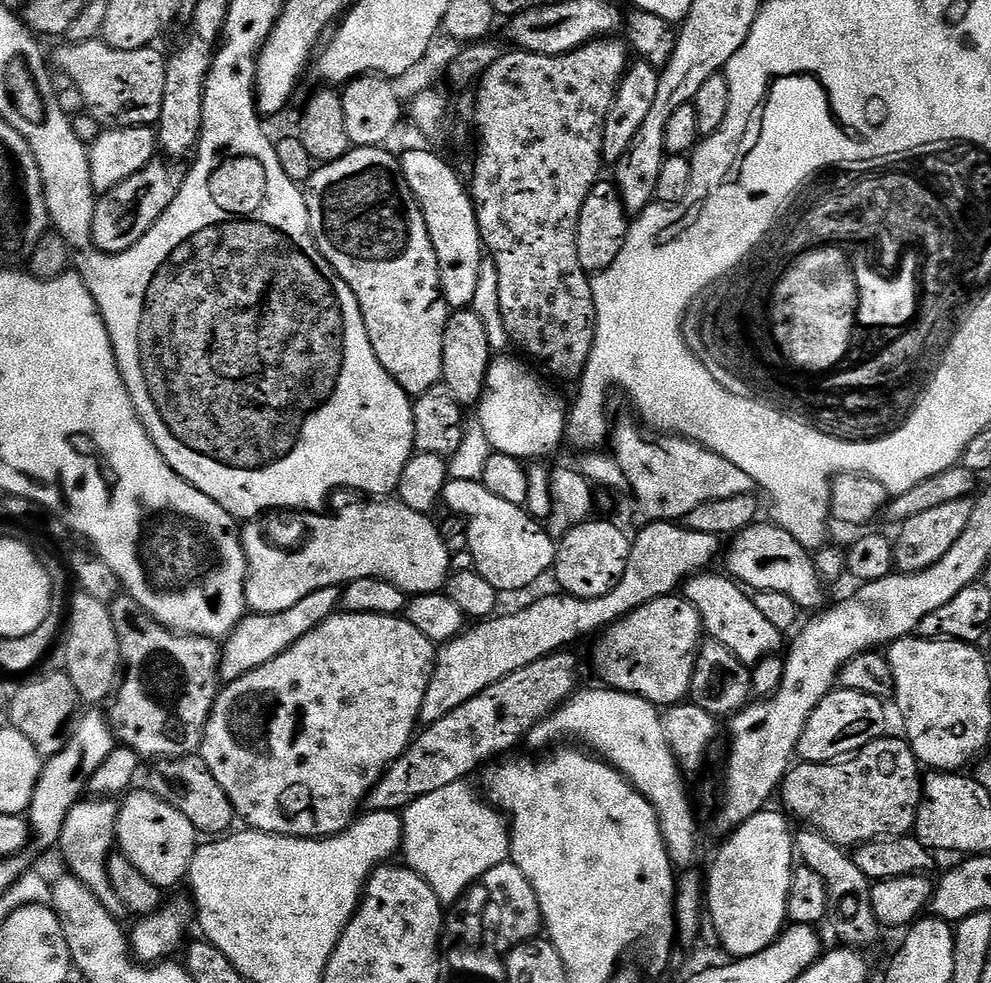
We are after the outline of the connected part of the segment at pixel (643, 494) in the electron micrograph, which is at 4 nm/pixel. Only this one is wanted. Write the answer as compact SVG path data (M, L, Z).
M632 416L622 417L617 424L615 421L610 452L618 462L623 483L632 487L632 496L636 499L641 514L645 516L645 521L680 522L702 502L718 502L718 498L738 498L738 494L751 496L757 491L756 480L750 478L746 470L734 466L734 462L722 458L722 454L711 452L706 446L687 436L645 430L638 423L637 417Z

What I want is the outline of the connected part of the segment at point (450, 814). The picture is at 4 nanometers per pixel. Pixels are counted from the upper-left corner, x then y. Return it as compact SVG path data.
M459 780L450 786L442 786L442 790L434 790L434 794L426 794L426 798L418 798L410 802L410 806L402 812L403 863L414 869L428 883L430 890L438 894L441 905L444 906L454 903L475 880L476 883L483 881L485 874L494 870L494 866L505 863L510 856L510 828L505 817L470 785L471 783Z

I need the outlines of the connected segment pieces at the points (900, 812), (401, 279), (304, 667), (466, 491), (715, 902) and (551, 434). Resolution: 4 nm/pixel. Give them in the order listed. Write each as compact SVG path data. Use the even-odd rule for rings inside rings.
M893 734L885 735L879 740L870 742L866 746L859 748L857 752L853 752L851 756L835 761L831 764L809 764L807 762L797 763L795 766L789 767L787 774L784 776L784 782L778 789L778 800L782 805L783 811L787 813L789 817L801 820L801 825L807 826L811 831L820 832L826 838L830 838L830 842L834 842L839 848L845 850L855 849L862 844L869 844L871 840L883 840L890 836L907 836L915 829L916 826L916 809L920 807L920 798L922 795L922 765L919 760L916 759L914 750L909 746L907 739L901 738L899 735L892 736Z
M384 146L375 148L353 147L342 158L338 158L329 164L321 164L317 167L314 175L306 181L306 191L304 201L308 207L308 217L310 218L310 230L318 250L330 262L330 266L350 286L354 298L358 298L358 306L362 310L362 322L366 326L366 334L370 338L370 346L374 346L374 354L378 362L392 375L394 382L402 386L402 390L410 398L415 398L426 394L430 386L441 383L444 379L444 331L446 322L450 315L450 309L445 300L440 295L440 271L438 270L438 254L434 250L434 242L430 242L430 230L426 230L426 218L406 182L406 174L402 174L400 156L397 153L387 152L389 149Z
M340 612L326 618L326 622L310 630L310 634L298 638L298 642L294 642L290 650L278 654L278 658L258 666L258 670L242 674L242 678L227 681L221 687L214 702L214 710L206 722L204 741L200 744L198 755L204 759L206 766L210 766L210 774L214 774L218 786L226 790L226 798L230 798L233 813L239 819L241 816L248 823L245 825L249 829L269 832L275 836L297 836L303 840L336 836L340 832L345 832L353 820L357 819L370 790L382 778L384 771L408 749L417 735L422 698L426 698L426 686L430 686L432 671L436 668L437 651L437 645L430 643L426 634L414 630L414 626L410 626L410 622L405 620L403 615Z
M449 479L444 484L441 503L446 504L454 513L466 516L466 542L474 562L473 567L497 592L517 590L533 582L540 574L553 569L556 561L557 543L547 529L527 509L516 503L503 501L490 491L483 481L472 479Z
M765 810L754 814L750 818L746 818L746 822L742 822L735 828L735 830L727 837L728 840L720 848L720 853L716 856L716 861L712 864L712 869L709 870L708 876L706 875L706 912L710 917L710 923L716 927L715 939L720 940L720 944L729 952L729 957L743 958L746 956L753 956L762 950L766 950L766 946L770 946L776 941L781 932L786 927L788 919L788 911L786 910L786 902L790 894L790 882L792 881L792 870L794 867L794 828L791 828L789 817L783 811L771 812Z
M500 354L489 361L487 378L484 383L483 394L478 401L476 410L477 423L482 426L483 433L486 434L489 447L497 454L506 457L514 457L521 462L546 458L544 456L557 450L566 438L567 433L567 413L568 404L552 388L551 383L546 384L525 361Z

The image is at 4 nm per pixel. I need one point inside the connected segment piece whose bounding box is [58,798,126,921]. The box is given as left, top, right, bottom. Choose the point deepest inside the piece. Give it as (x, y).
(88, 838)

